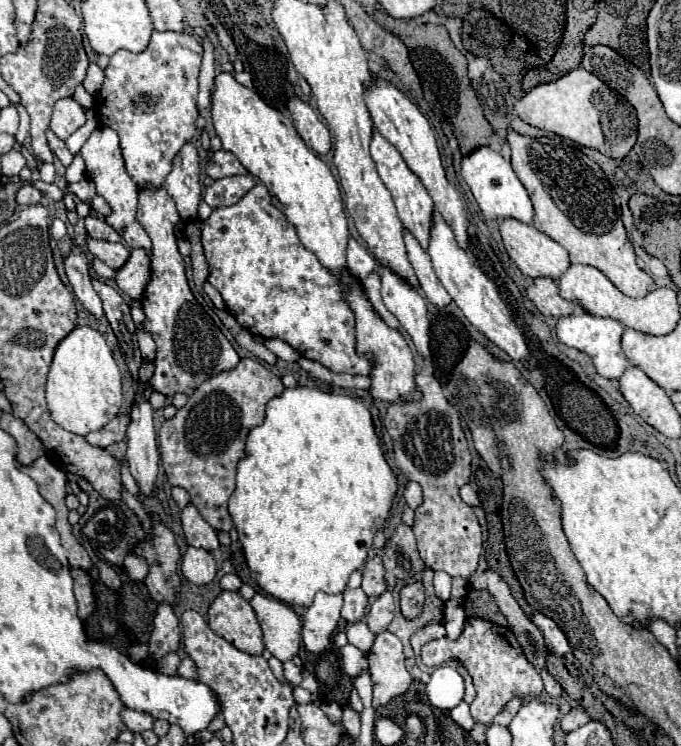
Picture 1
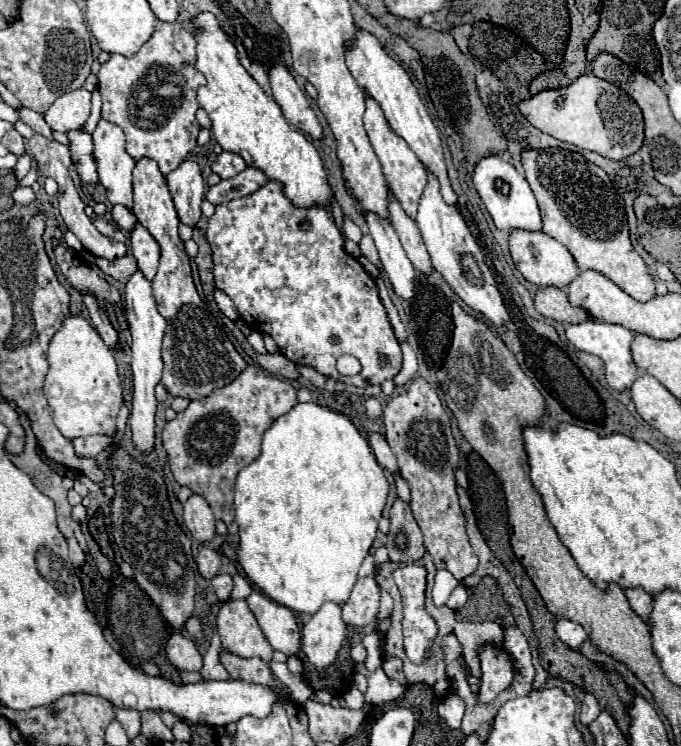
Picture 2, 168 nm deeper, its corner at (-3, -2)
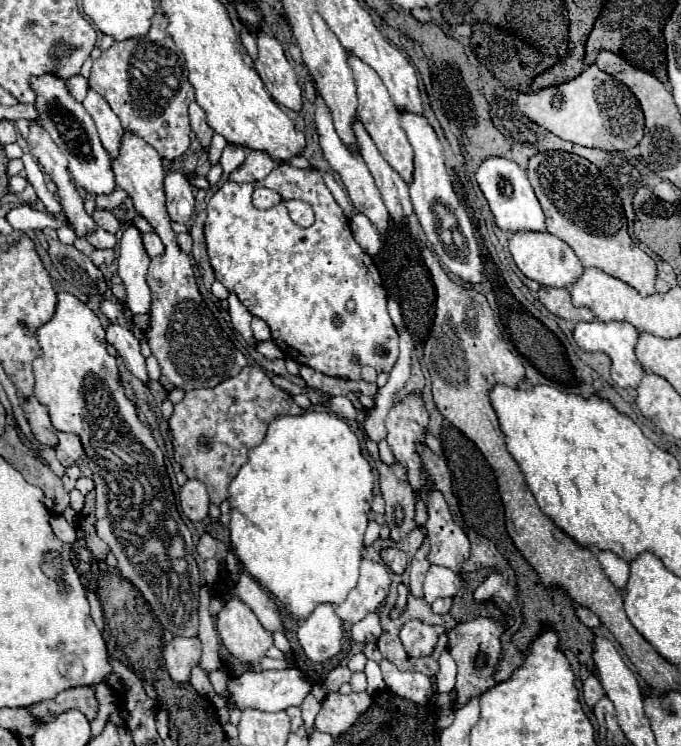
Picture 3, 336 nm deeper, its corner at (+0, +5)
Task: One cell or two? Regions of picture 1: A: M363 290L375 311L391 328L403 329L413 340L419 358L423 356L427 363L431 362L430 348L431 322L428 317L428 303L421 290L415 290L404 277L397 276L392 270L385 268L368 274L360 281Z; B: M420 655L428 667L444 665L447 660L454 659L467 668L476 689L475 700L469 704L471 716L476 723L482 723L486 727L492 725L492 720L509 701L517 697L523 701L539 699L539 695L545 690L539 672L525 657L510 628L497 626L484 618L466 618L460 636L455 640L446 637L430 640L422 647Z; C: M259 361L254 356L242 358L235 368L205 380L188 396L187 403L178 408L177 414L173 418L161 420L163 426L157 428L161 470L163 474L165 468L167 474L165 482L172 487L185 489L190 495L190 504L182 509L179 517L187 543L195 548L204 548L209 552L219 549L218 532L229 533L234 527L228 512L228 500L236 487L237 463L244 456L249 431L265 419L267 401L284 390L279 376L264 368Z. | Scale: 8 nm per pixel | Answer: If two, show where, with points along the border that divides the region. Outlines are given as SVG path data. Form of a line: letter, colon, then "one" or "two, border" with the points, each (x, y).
A: two, border (379, 270), (379, 293), (382, 303), (401, 328)
B: one
C: two, border (190, 504), (203, 518), (217, 533)

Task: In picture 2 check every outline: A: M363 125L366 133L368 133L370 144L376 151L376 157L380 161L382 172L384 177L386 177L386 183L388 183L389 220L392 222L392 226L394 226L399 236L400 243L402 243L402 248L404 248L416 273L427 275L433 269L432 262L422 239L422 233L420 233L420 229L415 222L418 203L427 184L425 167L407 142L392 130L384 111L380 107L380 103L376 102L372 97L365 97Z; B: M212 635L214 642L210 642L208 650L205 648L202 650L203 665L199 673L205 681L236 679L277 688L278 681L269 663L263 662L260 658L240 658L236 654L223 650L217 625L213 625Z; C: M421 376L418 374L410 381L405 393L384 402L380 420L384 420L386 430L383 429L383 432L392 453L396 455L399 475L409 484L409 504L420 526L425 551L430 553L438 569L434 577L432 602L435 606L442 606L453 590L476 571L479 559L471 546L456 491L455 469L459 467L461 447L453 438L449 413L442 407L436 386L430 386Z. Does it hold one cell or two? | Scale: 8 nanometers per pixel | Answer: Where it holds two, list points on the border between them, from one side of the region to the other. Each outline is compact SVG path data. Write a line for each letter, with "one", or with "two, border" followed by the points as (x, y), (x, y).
A: two, border (389, 188), (401, 207), (414, 219)
B: two, border (222, 649), (218, 657), (219, 661), (231, 678)
C: two, border (438, 569), (447, 569), (461, 582)

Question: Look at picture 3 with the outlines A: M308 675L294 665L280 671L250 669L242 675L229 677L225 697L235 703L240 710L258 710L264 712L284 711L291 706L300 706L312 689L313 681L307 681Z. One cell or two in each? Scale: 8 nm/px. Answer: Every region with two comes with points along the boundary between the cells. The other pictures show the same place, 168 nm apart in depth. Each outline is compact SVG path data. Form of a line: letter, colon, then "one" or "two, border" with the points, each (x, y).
A: one

